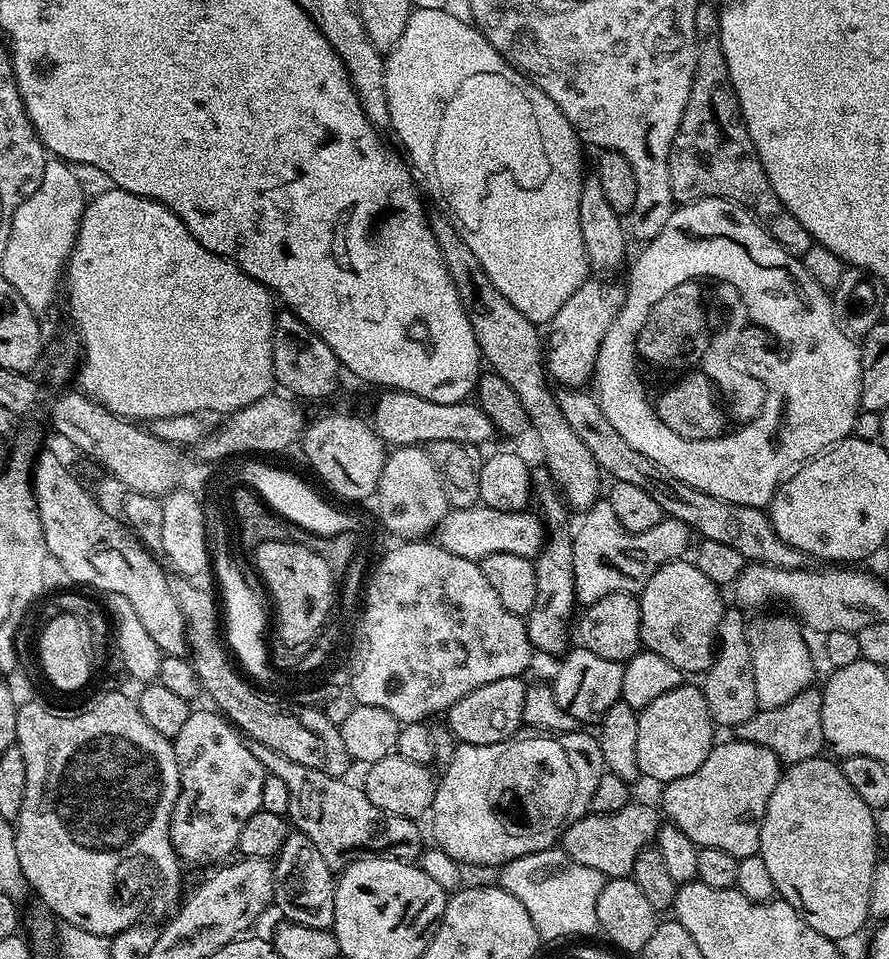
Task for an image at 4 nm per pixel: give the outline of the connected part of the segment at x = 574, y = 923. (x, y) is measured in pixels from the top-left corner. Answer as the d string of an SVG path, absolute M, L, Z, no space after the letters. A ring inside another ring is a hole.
M553 846L522 858L514 858L500 865L498 875L499 888L506 890L506 894L514 894L514 898L518 898L518 902L523 905L528 905L534 930L540 928L552 942L578 938L574 936L588 936L599 929L598 894L602 894L606 877L598 870L582 866L582 862L570 858L563 847Z

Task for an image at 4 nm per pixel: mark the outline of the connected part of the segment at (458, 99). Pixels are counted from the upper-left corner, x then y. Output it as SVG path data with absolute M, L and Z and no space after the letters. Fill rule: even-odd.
M441 9L413 10L406 22L406 30L402 30L402 38L391 52L387 53L384 62L384 81L388 113L392 119L390 128L391 131L396 131L397 138L404 143L403 151L411 167L421 177L424 175L432 179L432 188L444 203L443 211L450 217L458 234L466 238L466 246L474 250L474 258L478 258L482 270L486 270L490 282L494 282L494 286L498 286L498 290L506 294L506 298L525 318L537 326L547 325L548 321L554 318L554 314L562 310L562 302L566 302L566 298L570 298L570 294L574 294L574 290L578 290L578 286L582 286L590 276L590 265L584 249L584 239L580 233L578 214L578 198L584 185L586 169L584 160L580 157L582 143L572 123L563 116L562 110L538 85L521 75L500 56L498 50L487 41L477 27L466 22L458 22L458 18L443 13Z

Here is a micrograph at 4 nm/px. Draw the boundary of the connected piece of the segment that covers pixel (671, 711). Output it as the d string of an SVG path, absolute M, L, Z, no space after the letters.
M685 682L680 687L654 698L650 706L638 712L638 766L641 777L660 780L661 785L694 774L714 743L712 715L706 706L706 698L699 687Z

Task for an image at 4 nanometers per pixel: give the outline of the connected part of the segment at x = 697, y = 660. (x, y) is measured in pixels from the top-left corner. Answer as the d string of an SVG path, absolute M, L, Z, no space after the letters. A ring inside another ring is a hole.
M687 559L672 560L656 571L644 584L644 589L638 593L640 602L640 642L647 651L662 654L666 662L674 662L678 670L685 674L697 672L703 674L714 662L718 647L718 626L722 622L722 614L726 601L720 597L721 589L702 570L698 570L695 562Z

